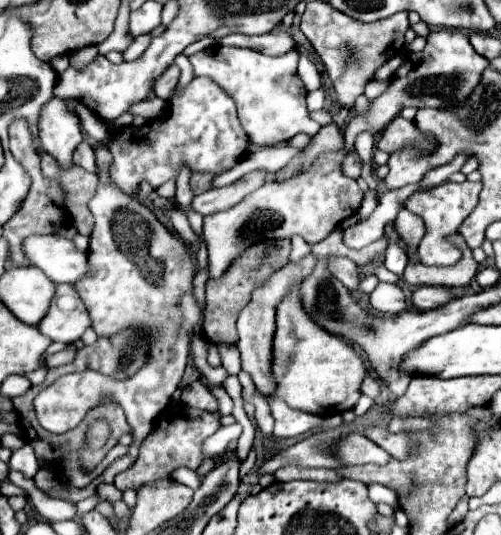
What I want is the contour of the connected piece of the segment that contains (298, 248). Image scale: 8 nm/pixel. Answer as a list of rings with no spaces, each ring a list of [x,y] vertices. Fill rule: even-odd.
[[[293,235],[293,237],[291,237],[291,241],[293,241],[293,249],[291,249],[289,261],[301,261],[305,255],[309,255],[309,253],[311,253],[311,245],[309,245],[303,237]]]

